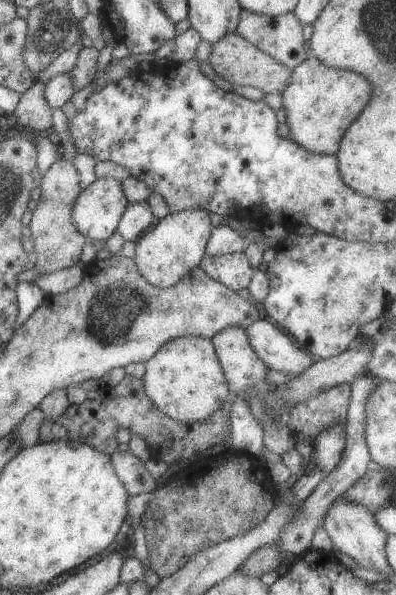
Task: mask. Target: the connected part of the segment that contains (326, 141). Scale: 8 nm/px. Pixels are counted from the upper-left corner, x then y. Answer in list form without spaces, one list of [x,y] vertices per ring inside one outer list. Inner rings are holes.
[[[317,57],[303,61],[292,70],[290,81],[281,93],[290,127],[287,138],[306,151],[336,156],[341,139],[367,106],[371,91],[371,83],[363,75],[350,70],[329,68],[319,62]]]

